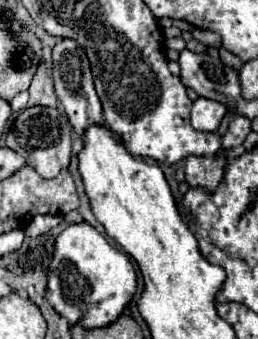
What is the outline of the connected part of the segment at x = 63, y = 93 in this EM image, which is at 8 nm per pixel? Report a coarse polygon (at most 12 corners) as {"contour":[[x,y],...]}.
{"contour":[[53,47],[55,93],[77,135],[105,125],[85,51]]}

